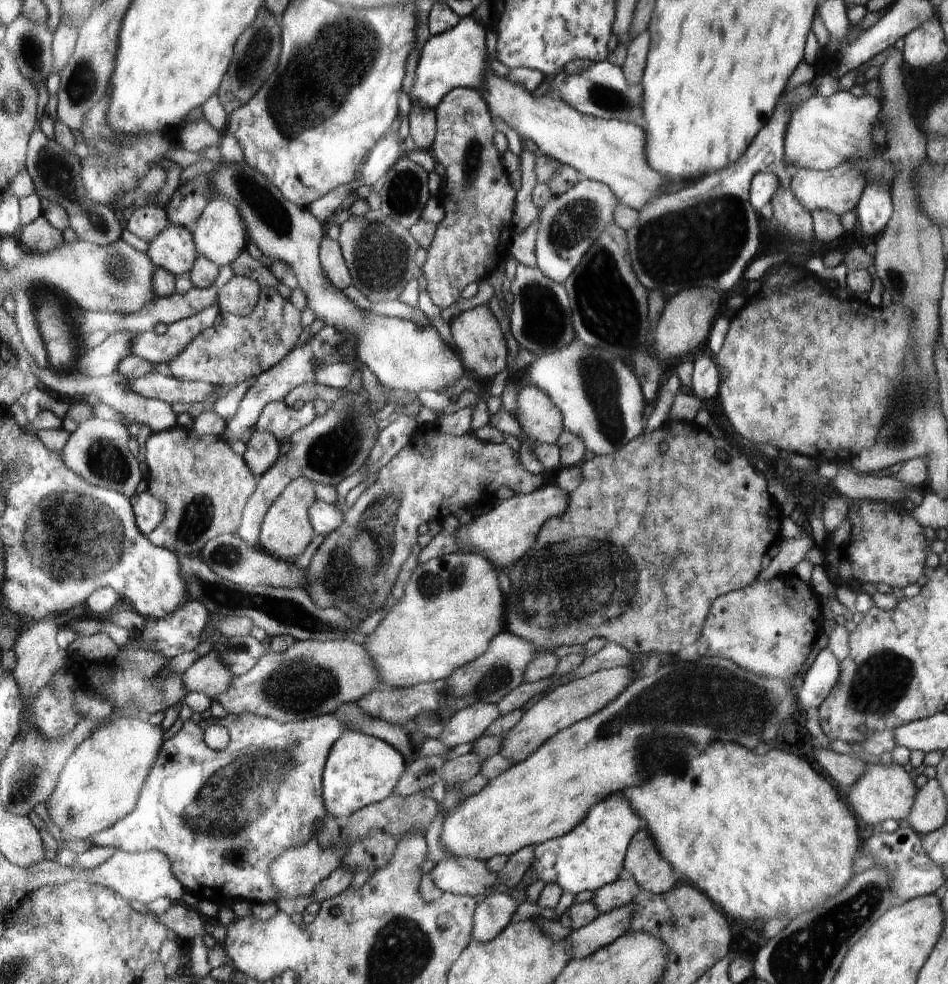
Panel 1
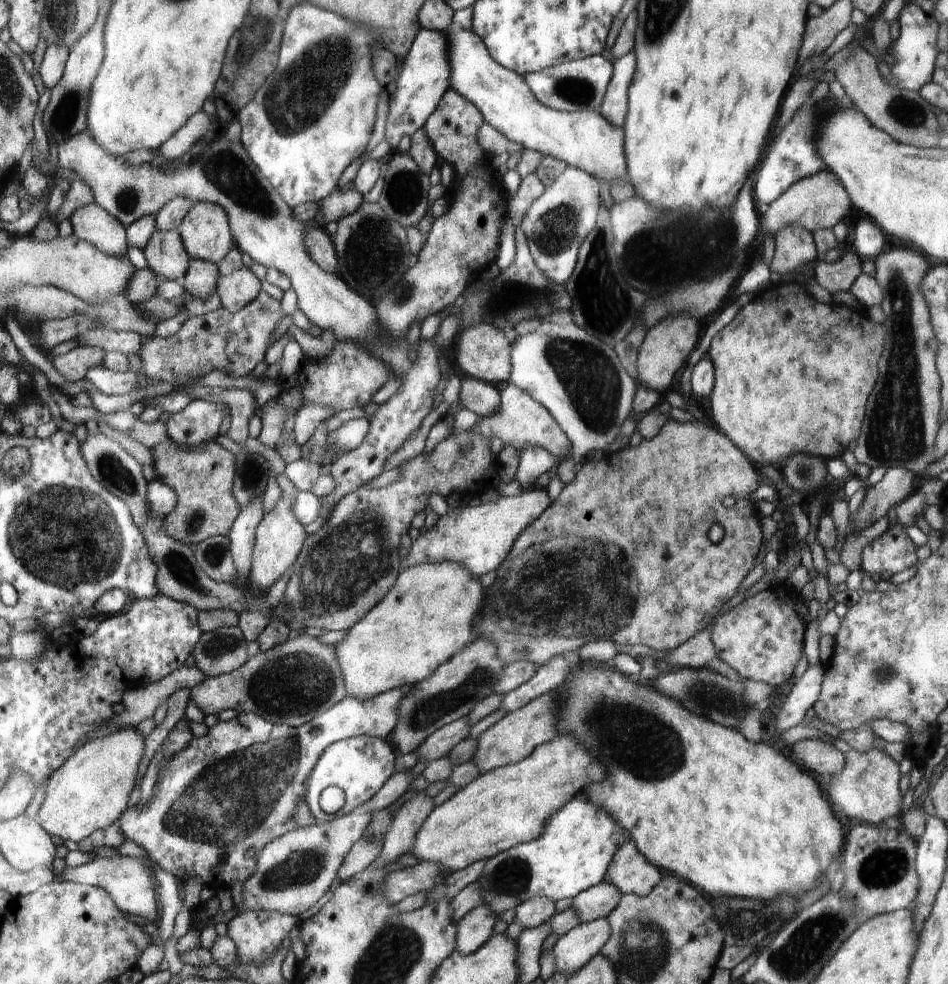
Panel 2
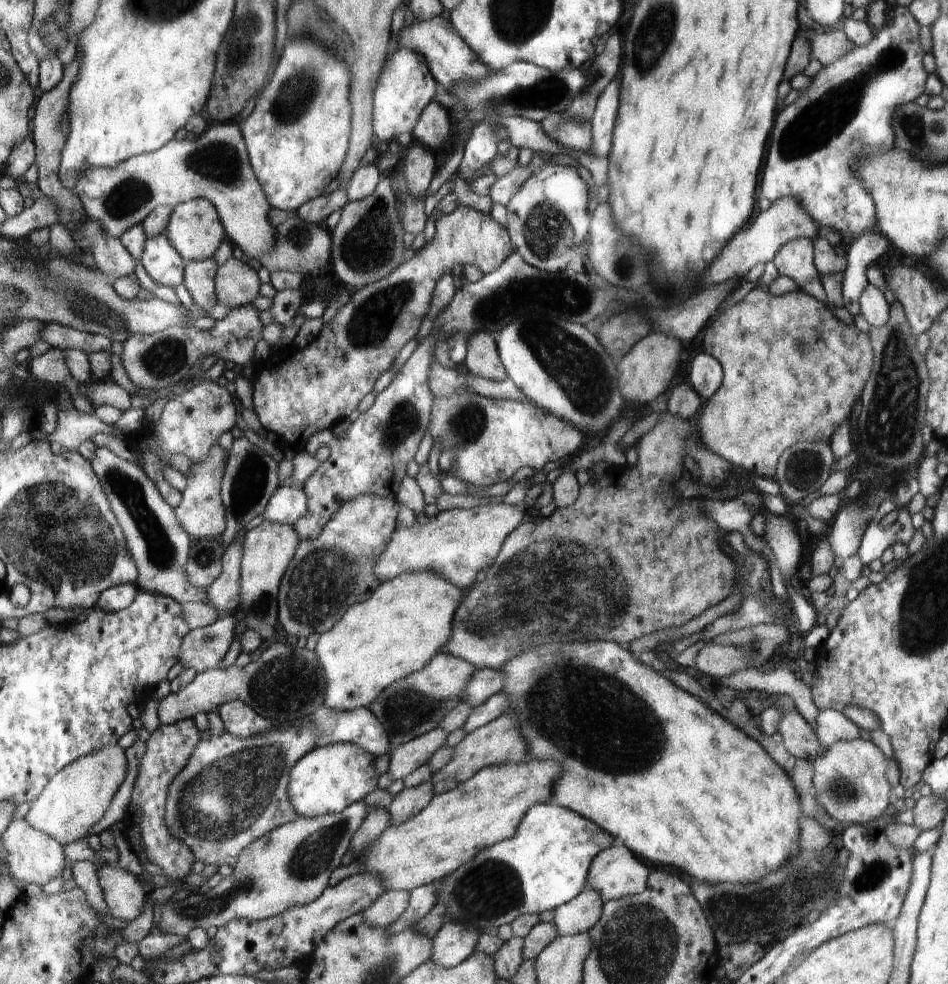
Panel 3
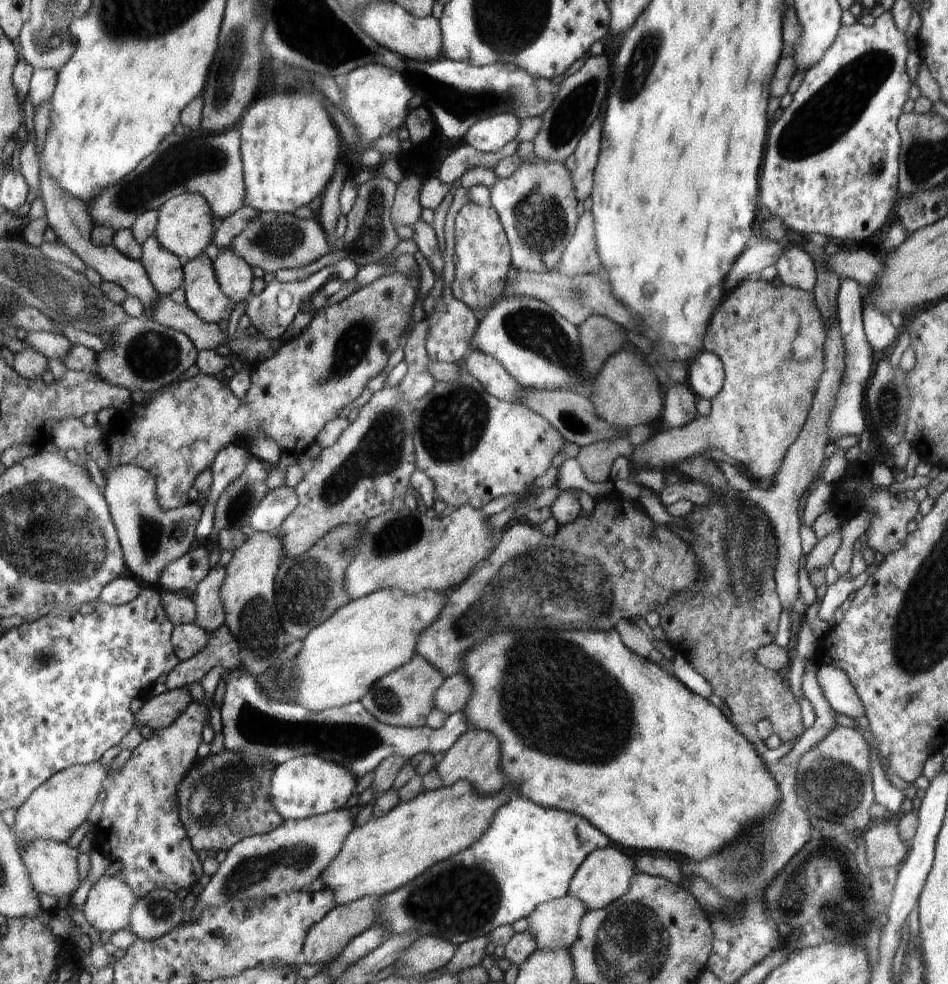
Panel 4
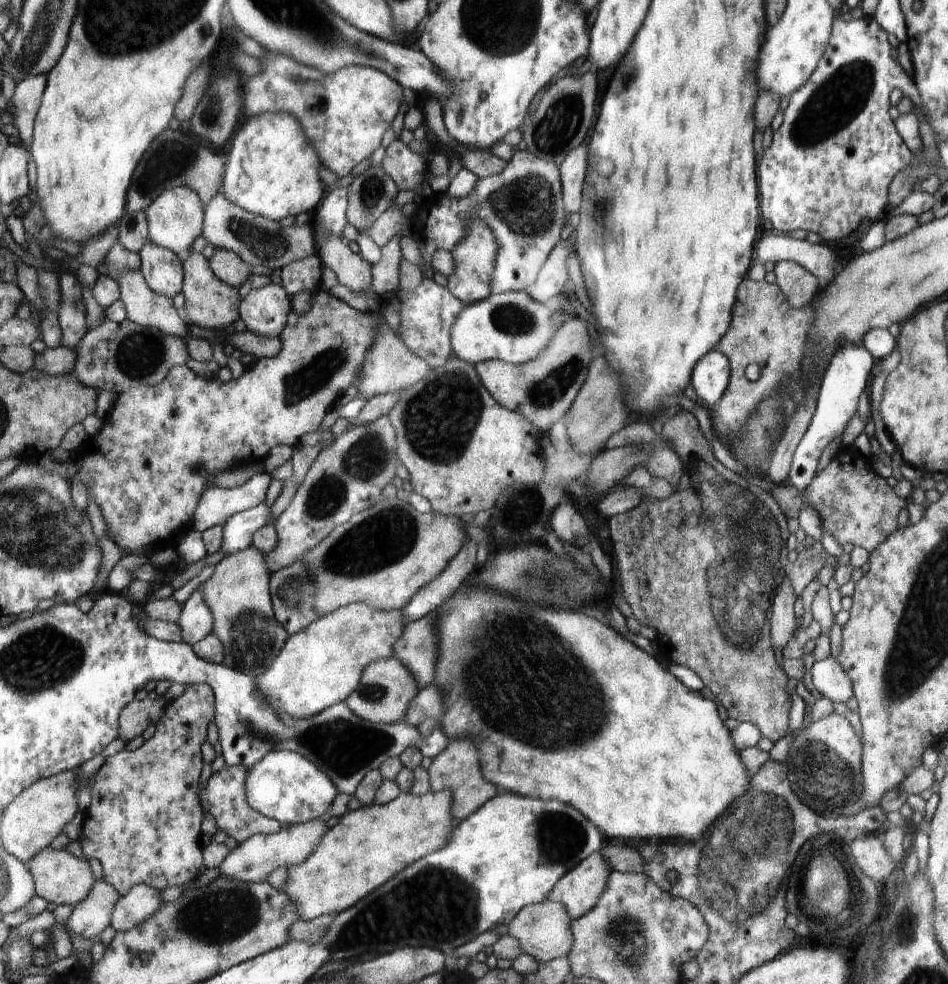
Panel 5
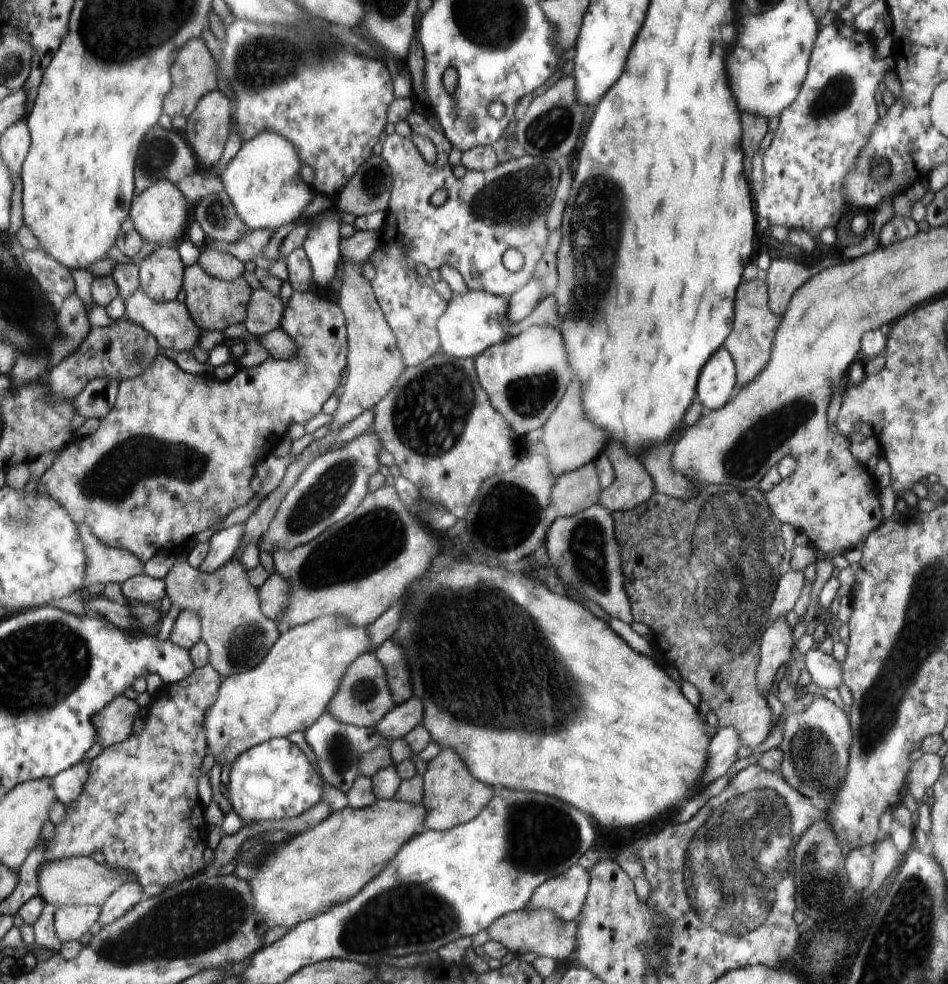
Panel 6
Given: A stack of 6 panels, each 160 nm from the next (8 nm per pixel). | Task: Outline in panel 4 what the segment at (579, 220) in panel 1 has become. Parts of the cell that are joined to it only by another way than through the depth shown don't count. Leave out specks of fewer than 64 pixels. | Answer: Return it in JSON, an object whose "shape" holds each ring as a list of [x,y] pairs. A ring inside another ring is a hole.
{"shape":[[[521,160],[521,167],[508,178],[499,178],[490,196],[511,246],[512,268],[519,271],[548,273],[556,267],[572,238],[578,220],[577,188],[565,163]]]}

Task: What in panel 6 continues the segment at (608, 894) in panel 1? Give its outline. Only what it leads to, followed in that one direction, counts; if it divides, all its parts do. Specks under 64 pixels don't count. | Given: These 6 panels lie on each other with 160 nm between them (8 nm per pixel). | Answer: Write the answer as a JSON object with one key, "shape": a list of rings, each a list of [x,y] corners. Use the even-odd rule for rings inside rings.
{"shape":[[[524,909],[498,917],[486,931],[492,941],[502,943],[516,956],[524,956],[527,952],[531,952],[537,957],[548,956],[560,962],[566,960],[576,948],[578,921],[578,918],[573,921],[560,920],[550,909]]]}

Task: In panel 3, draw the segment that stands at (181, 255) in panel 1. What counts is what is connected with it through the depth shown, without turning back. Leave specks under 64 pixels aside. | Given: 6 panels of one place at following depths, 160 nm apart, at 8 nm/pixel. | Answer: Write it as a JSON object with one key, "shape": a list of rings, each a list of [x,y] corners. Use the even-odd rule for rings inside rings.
{"shape":[[[166,233],[146,239],[140,261],[148,276],[158,284],[176,288],[185,280],[184,260]]]}

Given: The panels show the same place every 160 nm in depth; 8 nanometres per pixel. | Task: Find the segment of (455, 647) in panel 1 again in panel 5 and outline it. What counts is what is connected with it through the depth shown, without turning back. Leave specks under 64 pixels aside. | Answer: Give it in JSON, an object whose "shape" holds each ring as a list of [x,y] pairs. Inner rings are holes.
{"shape":[[[359,602],[333,610],[288,638],[270,668],[256,677],[257,687],[276,714],[279,714],[278,708],[282,708],[294,720],[314,717],[324,709],[345,701],[360,684],[362,673],[372,661],[394,657],[393,650],[405,626],[402,611],[398,609],[377,609],[374,605]]]}

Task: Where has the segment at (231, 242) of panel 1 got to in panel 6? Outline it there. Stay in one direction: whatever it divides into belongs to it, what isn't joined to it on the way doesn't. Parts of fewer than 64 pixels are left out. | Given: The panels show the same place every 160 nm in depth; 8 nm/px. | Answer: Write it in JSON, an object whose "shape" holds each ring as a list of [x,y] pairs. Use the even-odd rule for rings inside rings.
{"shape":[[[168,179],[155,182],[144,192],[133,199],[129,216],[132,217],[138,234],[150,242],[168,242],[173,240],[176,244],[186,230],[188,224],[188,202],[182,192]]]}

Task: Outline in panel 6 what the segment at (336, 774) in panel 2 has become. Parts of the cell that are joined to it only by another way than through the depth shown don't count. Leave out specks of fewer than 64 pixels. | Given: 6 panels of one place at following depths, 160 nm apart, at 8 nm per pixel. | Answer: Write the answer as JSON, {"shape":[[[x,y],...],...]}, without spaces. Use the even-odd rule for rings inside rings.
{"shape":[[[278,737],[245,750],[232,762],[227,792],[230,793],[231,807],[247,824],[300,816],[324,798],[323,781],[298,745],[286,737]]]}

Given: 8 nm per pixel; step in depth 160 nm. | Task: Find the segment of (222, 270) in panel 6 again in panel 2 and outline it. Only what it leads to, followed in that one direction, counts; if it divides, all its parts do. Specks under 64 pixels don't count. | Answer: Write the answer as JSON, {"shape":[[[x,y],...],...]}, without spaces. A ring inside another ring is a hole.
{"shape":[[[243,267],[218,281],[218,294],[222,306],[231,313],[245,308],[249,302],[260,296],[260,280],[250,272],[250,268]]]}

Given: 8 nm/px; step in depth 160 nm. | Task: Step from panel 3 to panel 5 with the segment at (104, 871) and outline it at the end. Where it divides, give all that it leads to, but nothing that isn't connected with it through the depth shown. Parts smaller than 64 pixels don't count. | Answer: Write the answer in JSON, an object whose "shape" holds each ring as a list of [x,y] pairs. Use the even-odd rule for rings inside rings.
{"shape":[[[98,880],[89,896],[73,906],[67,918],[68,932],[91,939],[111,926],[114,907],[122,894],[109,882]]]}

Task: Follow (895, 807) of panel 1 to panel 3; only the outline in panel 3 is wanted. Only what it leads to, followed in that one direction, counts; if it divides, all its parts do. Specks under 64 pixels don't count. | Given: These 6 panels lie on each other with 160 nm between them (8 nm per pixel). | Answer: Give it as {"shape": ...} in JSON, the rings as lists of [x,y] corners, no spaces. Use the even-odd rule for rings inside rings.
{"shape":[[[862,738],[836,742],[824,755],[812,760],[813,785],[817,802],[838,822],[847,825],[872,825],[884,817],[884,810],[893,802],[893,788],[887,779],[890,762],[872,741]]]}

